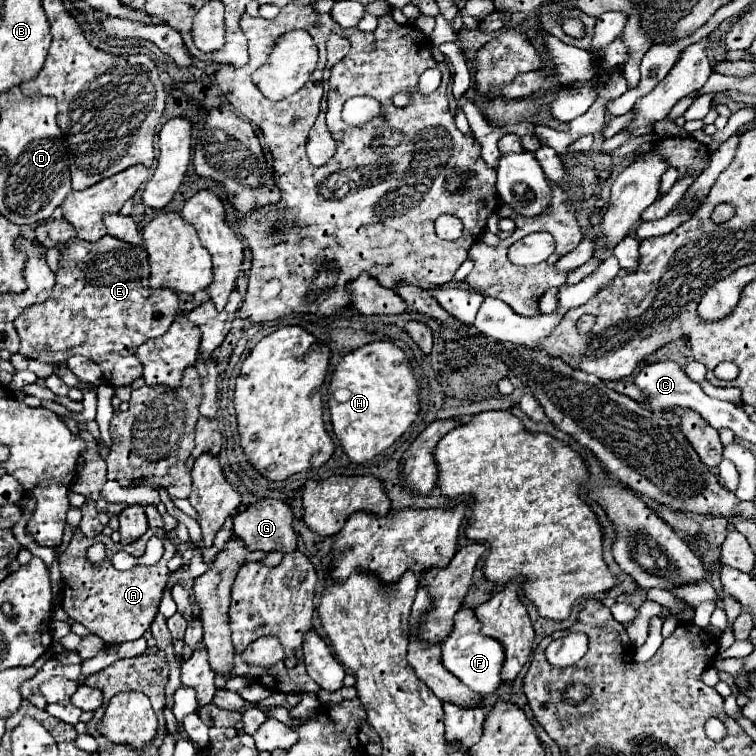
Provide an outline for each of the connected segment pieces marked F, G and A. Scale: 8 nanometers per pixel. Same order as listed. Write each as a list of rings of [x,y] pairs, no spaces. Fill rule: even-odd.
[[[461,608],[457,612],[451,634],[443,642],[443,666],[455,674],[463,684],[467,684],[473,692],[487,696],[493,694],[501,684],[501,668],[505,662],[503,644],[491,637],[481,636],[481,622],[475,616],[473,608]]]
[[[263,498],[251,504],[245,512],[233,516],[233,534],[239,536],[247,550],[279,550],[279,552],[293,552],[297,548],[297,534],[293,532],[293,508],[281,500]]]
[[[79,528],[73,532],[73,538],[67,546],[67,550],[59,556],[59,568],[61,568],[61,578],[63,578],[63,584],[65,584],[65,590],[63,590],[63,610],[69,614],[69,618],[77,620],[79,624],[83,624],[85,628],[89,628],[91,634],[97,634],[99,638],[103,638],[107,644],[117,644],[117,642],[127,642],[127,640],[137,640],[141,638],[153,618],[157,616],[159,612],[159,602],[161,602],[161,596],[163,596],[163,588],[167,584],[167,578],[169,578],[169,568],[167,568],[167,560],[171,560],[175,556],[175,546],[173,546],[173,540],[165,538],[165,530],[155,530],[155,528],[149,528],[141,538],[137,538],[131,546],[121,546],[111,542],[109,536],[93,536],[93,538],[87,538]],[[151,536],[159,536],[163,538],[165,542],[165,554],[163,558],[153,564],[153,566],[135,566],[127,572],[119,572],[115,570],[113,564],[111,564],[111,558],[119,548],[121,550],[129,550],[133,556],[143,556],[145,552],[145,546],[147,546],[147,540]],[[95,542],[103,542],[105,548],[107,548],[107,558],[103,562],[101,568],[93,568],[89,566],[87,558],[85,558],[85,552],[87,552],[87,546],[95,544]]]

